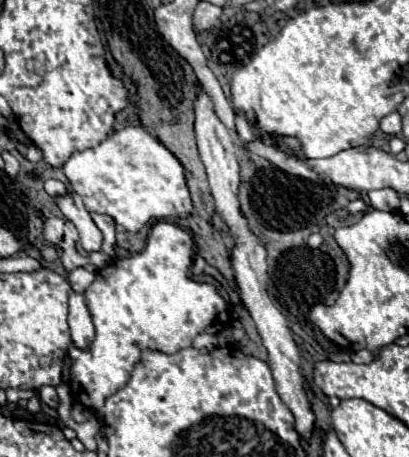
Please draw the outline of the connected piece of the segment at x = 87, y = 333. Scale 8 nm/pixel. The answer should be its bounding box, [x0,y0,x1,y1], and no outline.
[68,291,94,349]

